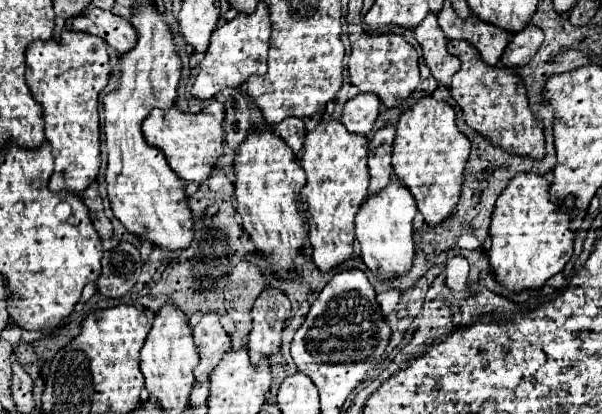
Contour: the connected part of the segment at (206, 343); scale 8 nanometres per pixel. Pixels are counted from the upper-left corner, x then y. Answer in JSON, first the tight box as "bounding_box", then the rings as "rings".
{"bounding_box":[193,312,231,380],"rings":[[[205,312],[201,320],[193,326],[193,338],[199,348],[199,364],[195,368],[195,378],[205,380],[211,370],[219,364],[225,350],[231,348],[231,340],[219,324],[219,314]]]}

